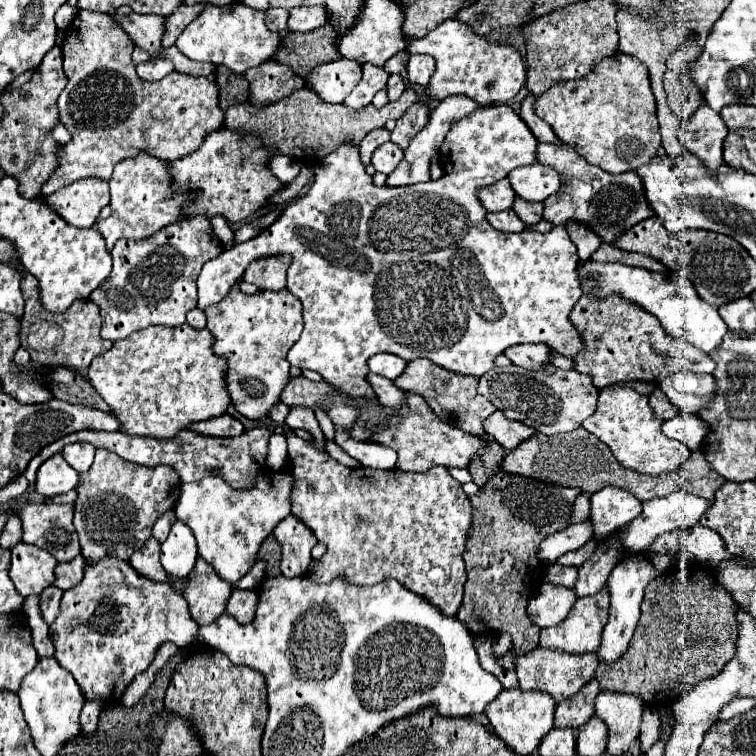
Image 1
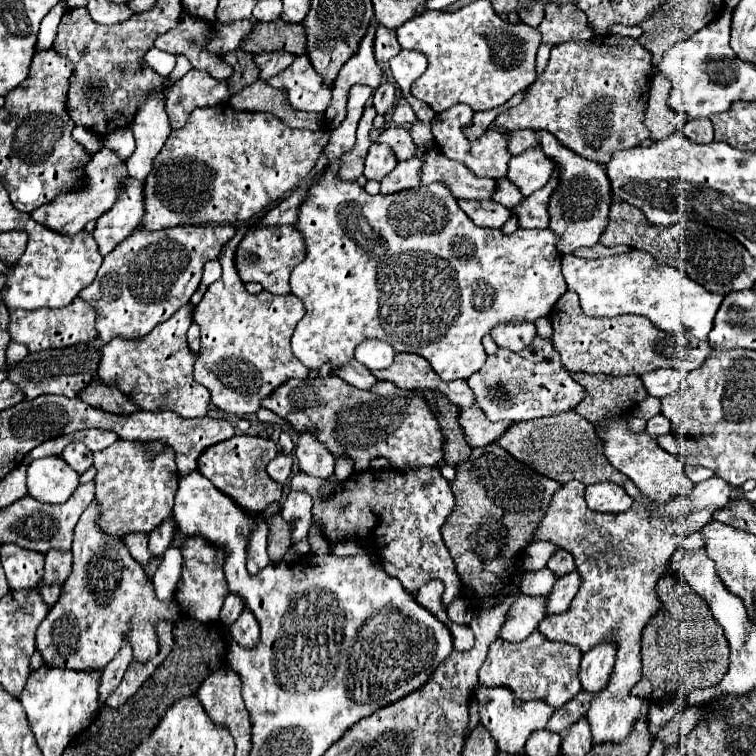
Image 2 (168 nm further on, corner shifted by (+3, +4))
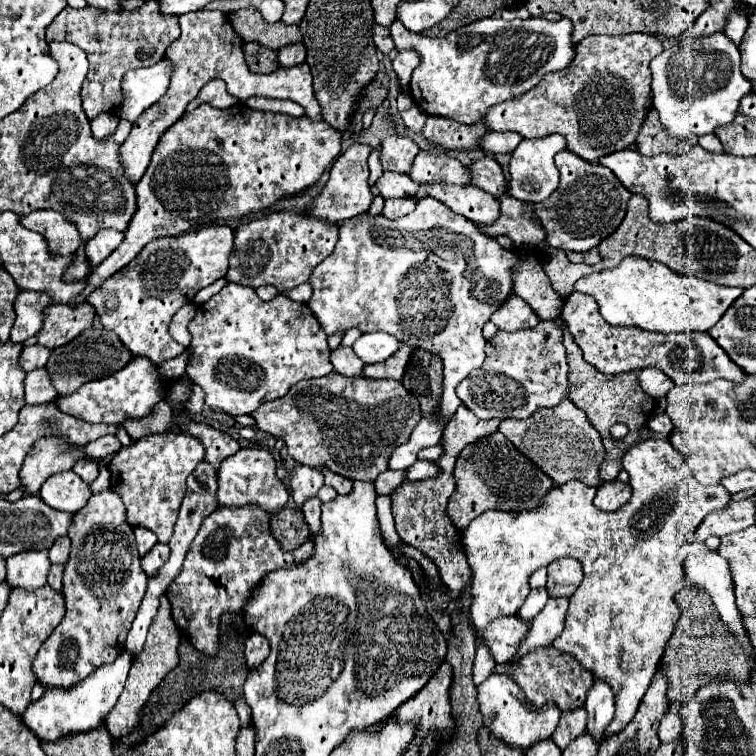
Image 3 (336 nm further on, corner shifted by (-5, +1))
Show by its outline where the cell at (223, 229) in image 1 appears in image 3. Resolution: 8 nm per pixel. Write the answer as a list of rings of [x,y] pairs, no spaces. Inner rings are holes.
[[[229,283],[229,285],[223,287],[215,297],[211,297],[205,305],[199,305],[199,307],[197,307],[197,315],[195,315],[195,319],[193,319],[191,325],[189,325],[189,333],[191,333],[193,341],[191,341],[191,347],[189,347],[191,359],[189,359],[189,365],[187,365],[187,371],[185,371],[187,377],[205,391],[205,405],[207,405],[207,407],[217,407],[217,409],[221,409],[221,411],[225,411],[227,415],[233,415],[233,417],[237,417],[237,415],[251,415],[251,413],[257,411],[265,401],[283,397],[283,395],[289,391],[289,387],[295,385],[295,383],[299,383],[301,379],[325,377],[327,373],[333,371],[333,365],[331,365],[331,361],[329,361],[331,351],[329,351],[329,347],[327,347],[327,337],[325,337],[325,333],[321,333],[319,321],[313,317],[313,313],[309,311],[309,307],[307,307],[305,303],[291,301],[287,295],[281,295],[281,293],[279,293],[275,299],[271,299],[271,301],[261,301],[261,299],[257,297],[257,293],[255,293],[253,287]]]

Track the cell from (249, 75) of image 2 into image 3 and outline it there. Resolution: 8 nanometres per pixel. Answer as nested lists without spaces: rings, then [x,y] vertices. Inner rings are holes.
[[[245,43],[243,53],[245,53],[245,61],[251,73],[273,73],[279,67],[277,51],[273,49],[265,49],[257,43]]]

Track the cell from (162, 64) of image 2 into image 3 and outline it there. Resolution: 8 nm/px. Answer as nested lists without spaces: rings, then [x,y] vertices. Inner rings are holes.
[[[165,57],[153,67],[141,67],[125,73],[123,77],[125,101],[119,111],[119,117],[135,121],[145,109],[159,101],[171,83],[173,71],[175,71],[173,61]]]

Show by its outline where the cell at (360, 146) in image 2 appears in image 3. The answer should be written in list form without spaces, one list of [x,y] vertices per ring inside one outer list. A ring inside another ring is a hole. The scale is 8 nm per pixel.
[[[353,143],[345,153],[341,153],[333,163],[333,169],[329,173],[329,181],[325,183],[321,193],[313,199],[313,203],[307,207],[305,215],[313,217],[313,219],[327,221],[327,223],[341,223],[349,217],[355,217],[357,213],[367,211],[373,201],[373,193],[369,191],[369,183],[367,183],[367,179],[369,179],[369,165],[367,165],[369,153],[371,153],[371,145],[363,145],[363,143]]]

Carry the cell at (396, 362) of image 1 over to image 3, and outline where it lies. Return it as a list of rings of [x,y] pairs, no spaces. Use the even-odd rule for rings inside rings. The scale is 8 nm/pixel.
[[[363,333],[353,343],[353,351],[367,365],[387,361],[397,349],[399,341],[395,337],[389,337],[389,333]]]

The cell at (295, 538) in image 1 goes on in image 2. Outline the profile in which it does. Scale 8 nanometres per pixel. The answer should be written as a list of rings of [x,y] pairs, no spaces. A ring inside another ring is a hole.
[[[291,490],[285,496],[281,516],[291,526],[293,542],[299,542],[299,540],[307,538],[309,526],[311,526],[311,508],[313,508],[313,498],[309,498],[309,494],[305,494],[305,492]]]

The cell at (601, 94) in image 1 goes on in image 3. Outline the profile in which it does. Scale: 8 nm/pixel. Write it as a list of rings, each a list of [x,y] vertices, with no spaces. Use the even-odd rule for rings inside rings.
[[[633,33],[625,37],[585,37],[575,45],[575,59],[565,69],[547,73],[541,85],[537,85],[537,89],[531,89],[529,93],[525,93],[525,97],[519,97],[517,101],[503,101],[501,105],[493,105],[493,109],[489,109],[489,113],[485,115],[487,127],[491,131],[515,131],[521,133],[525,139],[537,139],[551,133],[559,133],[565,137],[569,151],[593,163],[615,151],[631,149],[653,105],[649,61],[657,57],[663,49],[665,47],[659,39],[645,33]]]

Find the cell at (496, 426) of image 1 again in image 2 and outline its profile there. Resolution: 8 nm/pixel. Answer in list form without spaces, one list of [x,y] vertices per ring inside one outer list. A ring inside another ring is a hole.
[[[477,406],[459,410],[459,418],[461,418],[461,430],[465,430],[465,438],[469,438],[471,446],[491,444],[511,426],[511,422],[487,420],[487,416]]]

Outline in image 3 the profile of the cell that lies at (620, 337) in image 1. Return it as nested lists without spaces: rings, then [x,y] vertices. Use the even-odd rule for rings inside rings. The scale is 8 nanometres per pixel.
[[[573,291],[565,299],[565,307],[561,311],[561,319],[565,329],[573,335],[575,343],[583,351],[583,359],[593,365],[595,369],[601,369],[605,375],[619,375],[637,371],[637,365],[647,365],[663,371],[667,377],[675,381],[675,385],[685,383],[709,383],[715,379],[729,379],[733,383],[741,381],[743,371],[725,355],[723,349],[709,337],[709,333],[677,333],[677,335],[665,335],[665,333],[653,333],[643,331],[637,327],[613,327],[603,321],[603,317],[597,313],[597,303],[593,297]]]

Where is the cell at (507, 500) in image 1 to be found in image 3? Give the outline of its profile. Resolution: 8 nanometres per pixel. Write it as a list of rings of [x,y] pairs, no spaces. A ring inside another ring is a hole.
[[[499,431],[491,437],[475,441],[473,445],[467,445],[457,457],[453,477],[455,491],[447,503],[447,517],[459,531],[463,531],[477,515],[481,515],[487,509],[517,513],[525,509],[535,509],[543,503],[543,497],[555,485],[551,477],[547,477],[537,465],[523,457]]]

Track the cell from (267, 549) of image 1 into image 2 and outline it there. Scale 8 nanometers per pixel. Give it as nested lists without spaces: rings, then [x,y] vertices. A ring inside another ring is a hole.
[[[273,514],[267,520],[267,524],[269,524],[267,552],[269,552],[271,562],[279,562],[291,546],[291,530],[289,530],[289,524],[281,518],[281,514]]]

